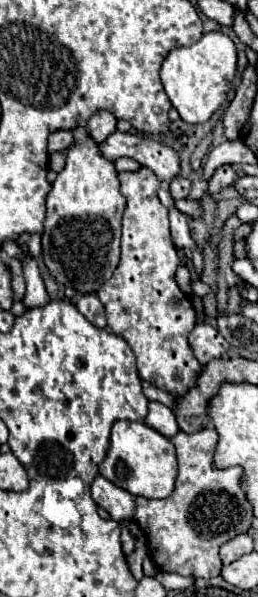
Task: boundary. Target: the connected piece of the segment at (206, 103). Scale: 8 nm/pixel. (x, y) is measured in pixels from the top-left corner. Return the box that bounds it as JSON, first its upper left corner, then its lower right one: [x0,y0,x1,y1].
[160,30,238,124]

